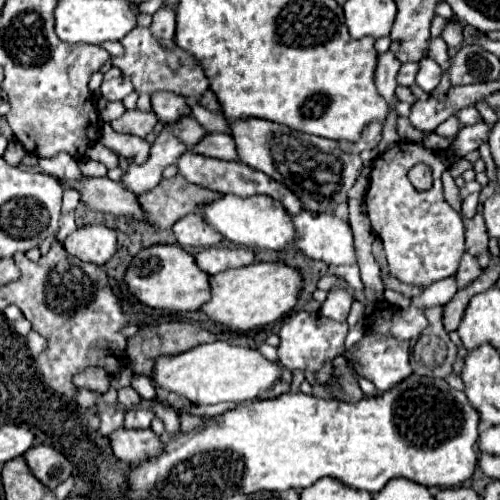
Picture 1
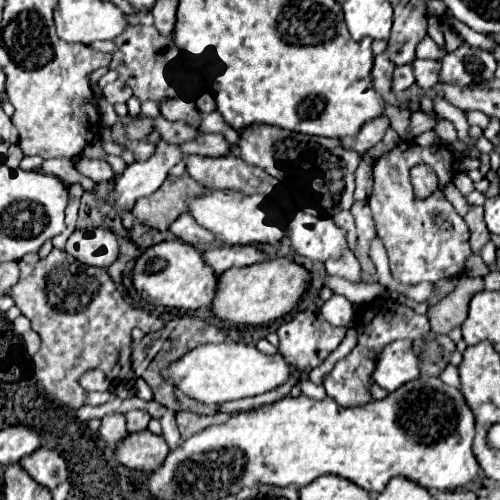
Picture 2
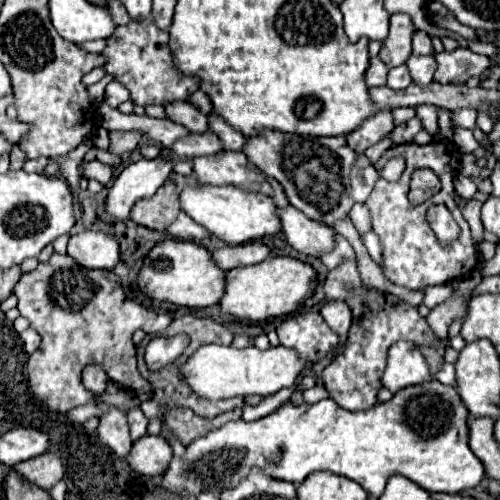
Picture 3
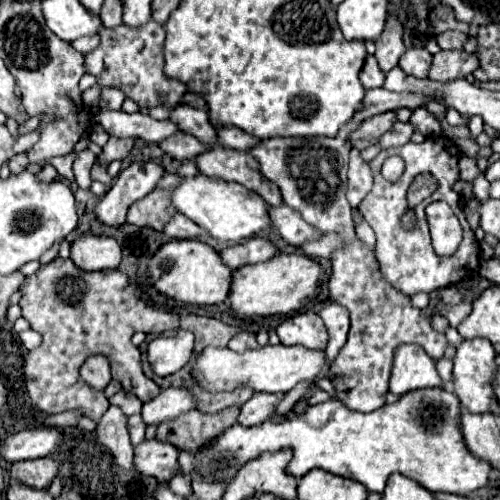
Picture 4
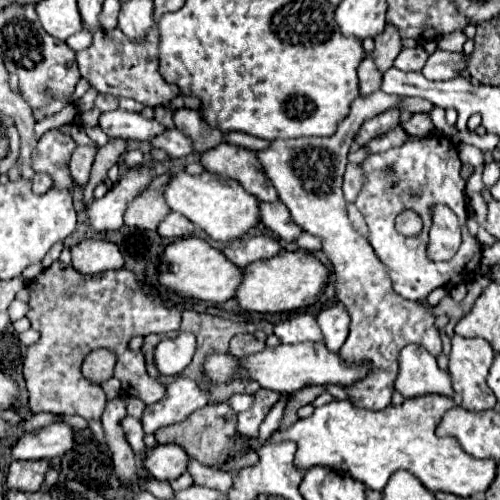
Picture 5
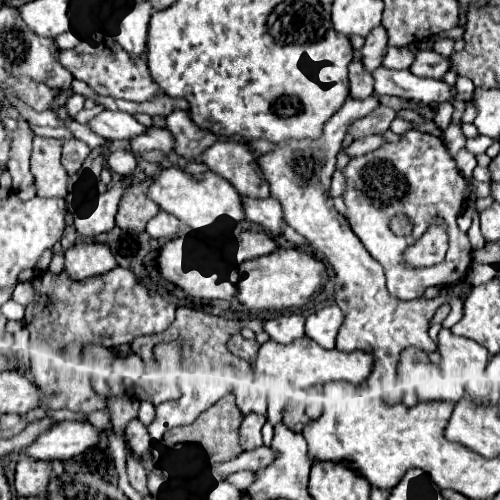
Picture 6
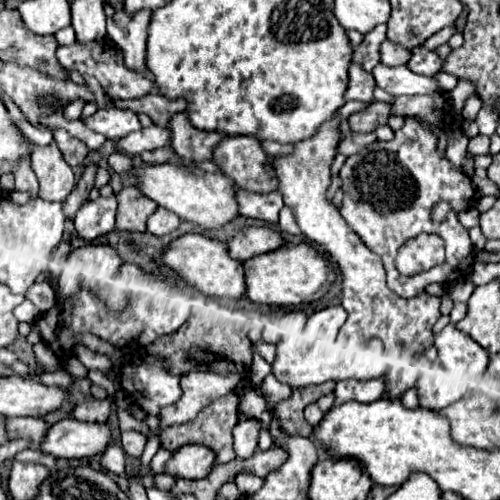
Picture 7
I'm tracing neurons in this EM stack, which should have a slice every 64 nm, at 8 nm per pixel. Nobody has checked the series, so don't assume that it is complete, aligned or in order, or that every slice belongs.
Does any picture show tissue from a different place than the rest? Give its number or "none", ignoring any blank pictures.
none

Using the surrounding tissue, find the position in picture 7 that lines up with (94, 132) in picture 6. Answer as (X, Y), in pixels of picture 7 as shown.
(96, 130)

